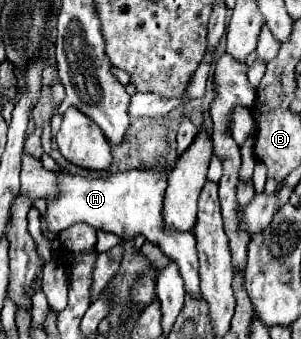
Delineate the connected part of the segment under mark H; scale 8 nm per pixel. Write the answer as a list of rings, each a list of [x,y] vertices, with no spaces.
[[[67,170],[55,172],[57,176],[57,198],[47,198],[45,212],[39,214],[41,230],[51,230],[59,234],[61,230],[69,228],[75,222],[87,222],[93,228],[103,228],[117,236],[137,236],[143,234],[147,240],[159,244],[165,256],[173,258],[179,264],[181,276],[185,280],[185,292],[191,298],[201,300],[201,278],[199,278],[199,260],[197,260],[197,242],[193,234],[181,234],[175,230],[163,228],[161,218],[161,204],[167,174],[159,174],[155,170],[129,170],[121,174],[113,174],[109,178],[83,178],[75,176]]]

